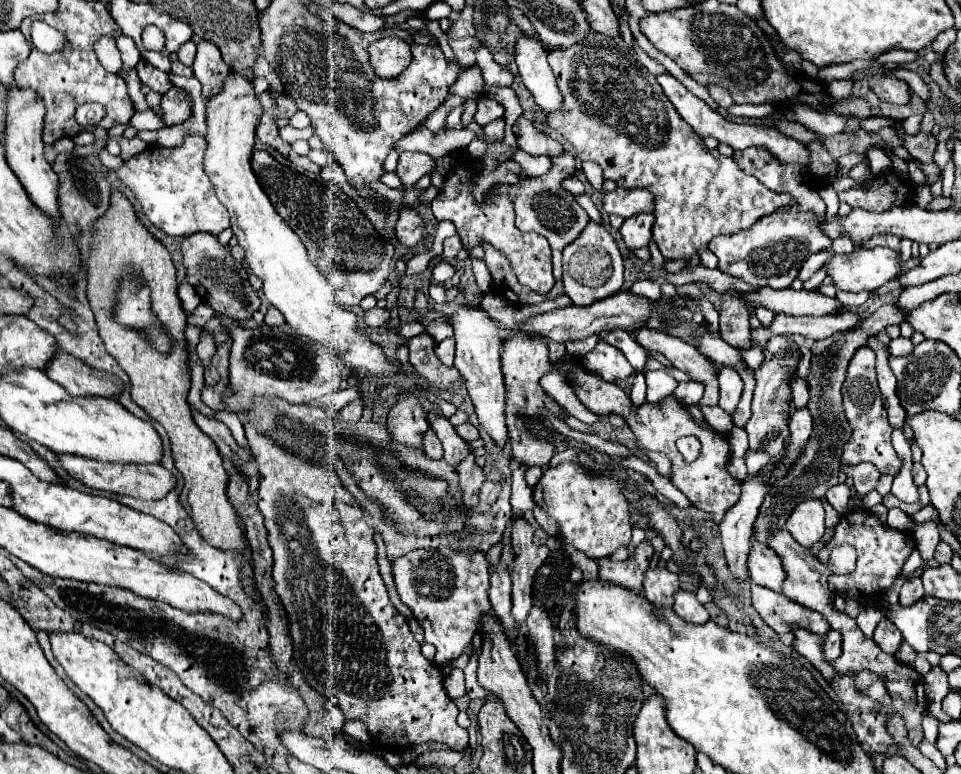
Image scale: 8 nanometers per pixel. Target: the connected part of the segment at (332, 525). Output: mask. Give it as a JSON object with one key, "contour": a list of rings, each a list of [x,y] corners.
{"contour":[[[244,424],[244,430],[246,430],[246,438],[248,438],[248,446],[252,450],[252,456],[256,460],[256,466],[258,466],[258,478],[260,478],[260,486],[258,486],[258,508],[264,516],[264,526],[268,530],[268,542],[270,542],[270,548],[274,552],[274,568],[272,568],[272,576],[274,576],[274,590],[276,594],[280,596],[284,608],[286,608],[286,614],[288,614],[288,630],[290,630],[290,636],[292,636],[292,646],[294,646],[294,660],[296,660],[296,666],[302,670],[306,682],[320,694],[324,696],[334,696],[338,702],[340,702],[340,708],[344,712],[344,718],[346,720],[352,720],[352,718],[358,718],[362,720],[370,734],[376,738],[376,740],[384,740],[384,738],[392,738],[394,742],[398,740],[404,740],[404,744],[424,744],[424,742],[444,742],[448,744],[452,750],[456,752],[462,752],[466,746],[468,746],[468,732],[464,728],[458,726],[456,722],[456,716],[458,716],[458,708],[456,704],[448,698],[446,690],[444,690],[444,684],[442,684],[442,670],[428,662],[422,652],[420,652],[420,644],[414,640],[410,628],[408,628],[408,620],[394,608],[394,604],[388,600],[388,592],[386,592],[386,586],[384,586],[384,580],[378,572],[378,562],[376,562],[376,544],[374,544],[374,530],[368,526],[366,522],[366,516],[364,512],[354,504],[354,498],[350,496],[350,492],[342,486],[340,478],[328,470],[326,466],[322,464],[310,464],[310,462],[304,462],[300,460],[298,456],[282,450],[280,446],[276,446],[272,440],[268,440],[266,436],[258,434],[252,424]]]}

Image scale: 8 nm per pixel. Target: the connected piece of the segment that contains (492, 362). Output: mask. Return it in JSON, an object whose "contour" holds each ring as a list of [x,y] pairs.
{"contour":[[[460,306],[452,316],[454,326],[454,338],[456,338],[456,360],[454,368],[462,374],[468,396],[474,402],[476,414],[480,418],[482,428],[500,444],[506,444],[506,422],[504,422],[504,400],[506,400],[506,388],[504,378],[500,370],[500,356],[502,356],[502,342],[496,334],[496,326],[482,310],[474,306]]]}

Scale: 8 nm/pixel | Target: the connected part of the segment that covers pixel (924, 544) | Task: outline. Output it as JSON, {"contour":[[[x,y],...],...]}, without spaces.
{"contour":[[[922,522],[918,524],[916,532],[914,532],[914,540],[916,540],[916,548],[922,554],[924,564],[934,556],[934,548],[940,542],[940,532],[938,532],[938,524],[936,522]]]}

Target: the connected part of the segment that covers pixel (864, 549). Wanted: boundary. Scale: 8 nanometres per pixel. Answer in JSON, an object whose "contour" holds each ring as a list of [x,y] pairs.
{"contour":[[[850,510],[842,516],[840,524],[836,526],[834,538],[818,552],[820,562],[828,562],[828,556],[836,544],[852,544],[858,550],[858,566],[854,574],[848,576],[830,576],[828,588],[834,594],[840,594],[844,600],[852,598],[852,594],[866,594],[866,596],[880,596],[886,594],[896,578],[899,577],[902,566],[915,549],[914,540],[906,532],[898,532],[894,528],[882,526],[876,516],[872,516],[868,510]]]}

